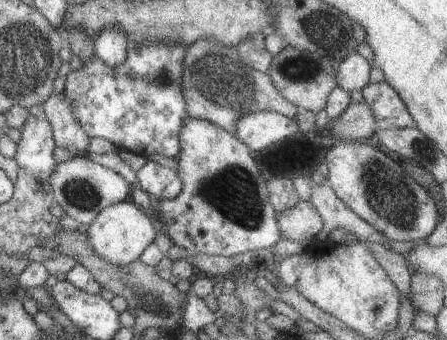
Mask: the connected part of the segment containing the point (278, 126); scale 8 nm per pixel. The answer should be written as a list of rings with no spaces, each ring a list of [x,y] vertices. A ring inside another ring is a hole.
[[[254,111],[242,115],[235,124],[235,135],[250,150],[262,150],[288,138],[297,130],[294,117],[286,118],[274,111]]]

